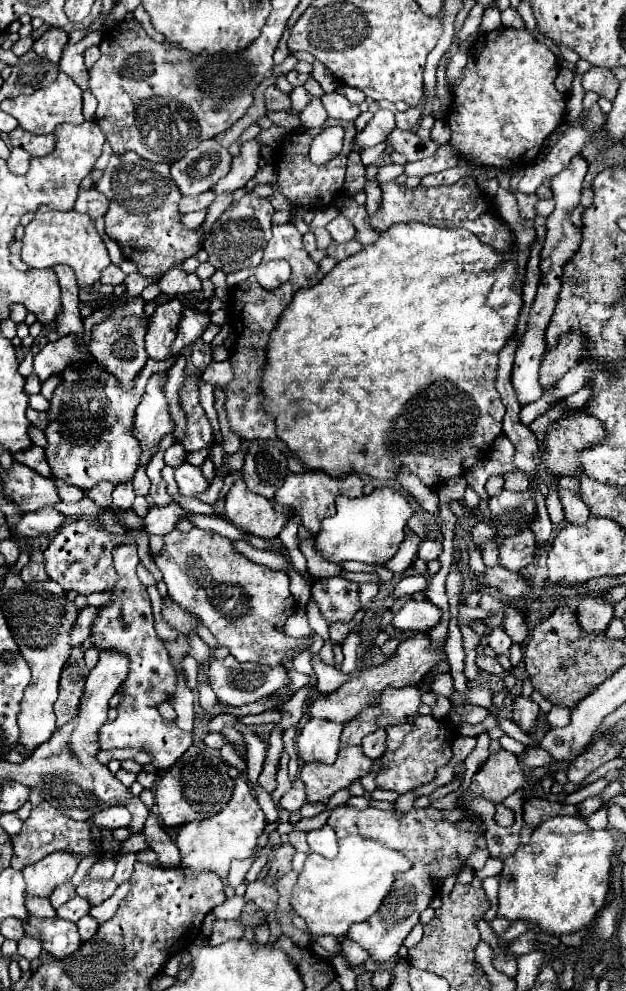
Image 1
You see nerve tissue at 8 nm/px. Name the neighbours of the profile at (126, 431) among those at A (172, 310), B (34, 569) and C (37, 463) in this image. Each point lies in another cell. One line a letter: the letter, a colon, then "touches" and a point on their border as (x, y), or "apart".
A: touches (161, 360)
B: apart
C: touches (48, 464)

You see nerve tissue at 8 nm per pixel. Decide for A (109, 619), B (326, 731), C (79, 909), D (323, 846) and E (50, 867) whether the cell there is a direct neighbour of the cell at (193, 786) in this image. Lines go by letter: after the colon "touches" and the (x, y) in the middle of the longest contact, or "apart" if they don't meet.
A: touches (178, 759)
B: apart
C: apart
D: apart
E: apart

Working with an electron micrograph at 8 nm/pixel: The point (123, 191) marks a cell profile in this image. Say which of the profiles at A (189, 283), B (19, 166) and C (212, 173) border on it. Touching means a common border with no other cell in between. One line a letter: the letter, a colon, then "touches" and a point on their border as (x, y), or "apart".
A: touches (168, 270)
B: apart
C: touches (174, 180)

